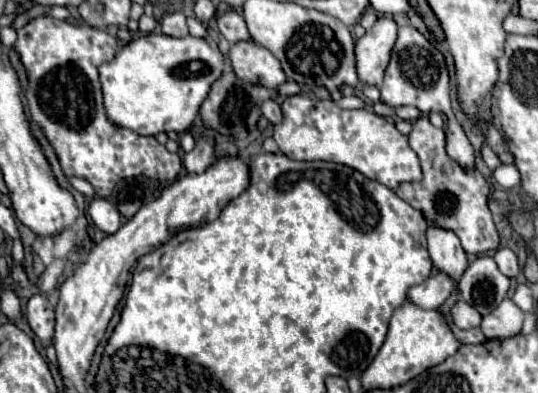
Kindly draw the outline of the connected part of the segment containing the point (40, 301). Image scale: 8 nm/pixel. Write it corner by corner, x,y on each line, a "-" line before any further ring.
35,294
27,302
27,322
33,334
41,340
41,346
47,348
53,344
55,334
55,306
45,294

